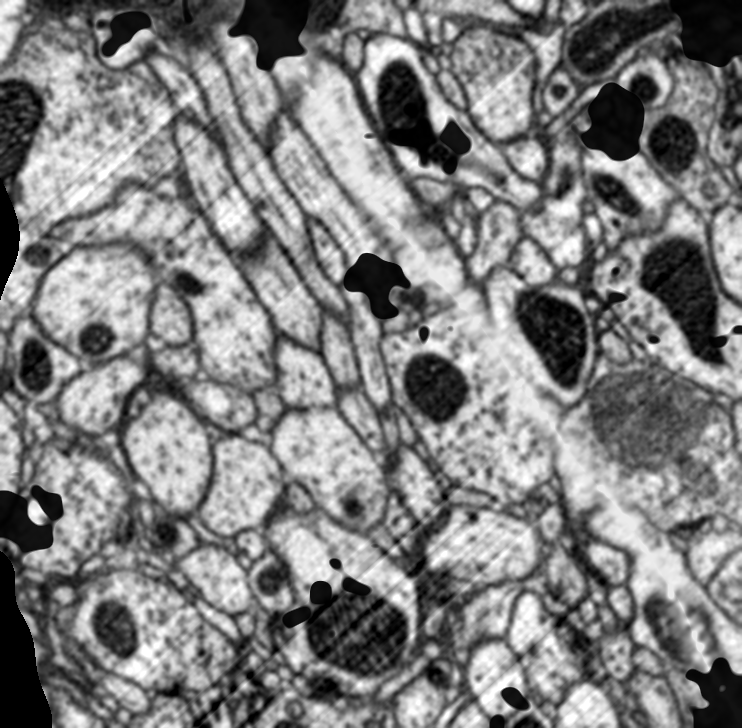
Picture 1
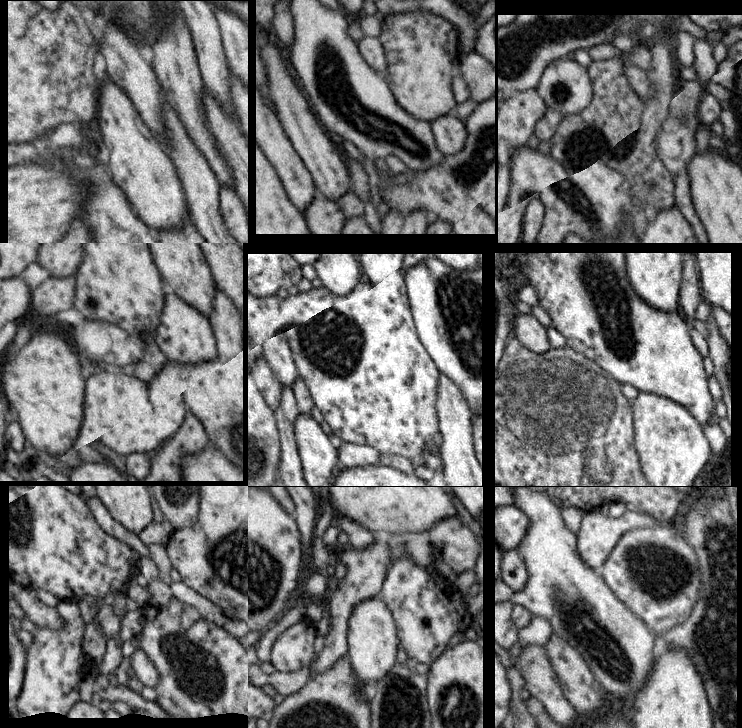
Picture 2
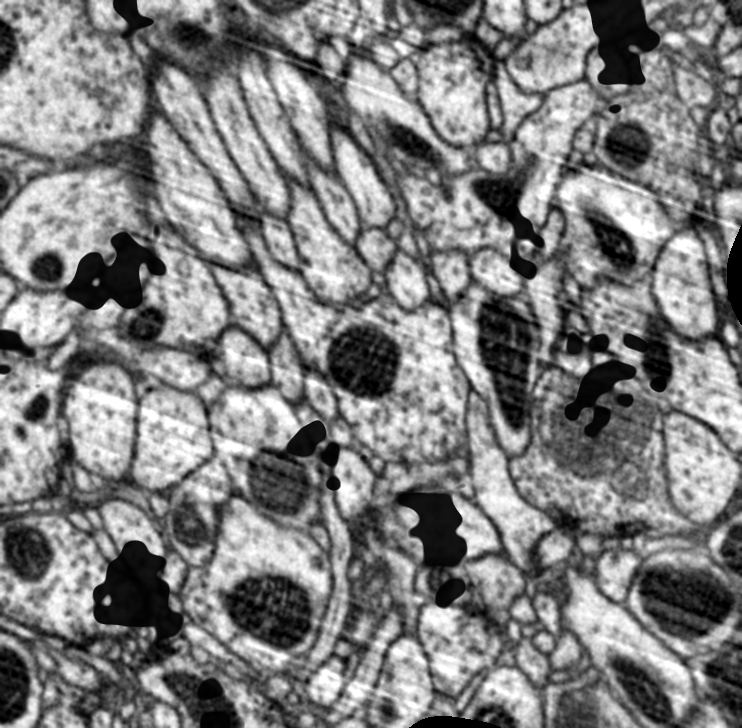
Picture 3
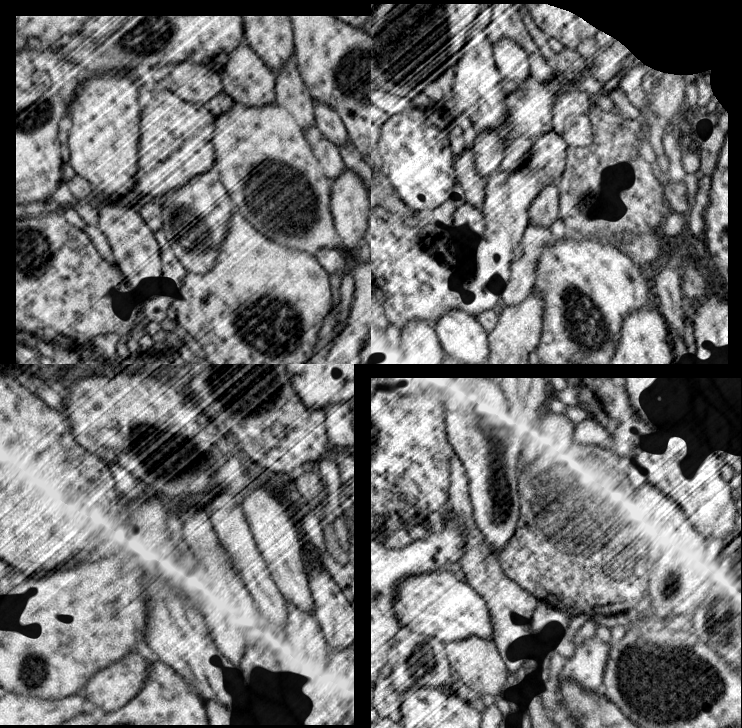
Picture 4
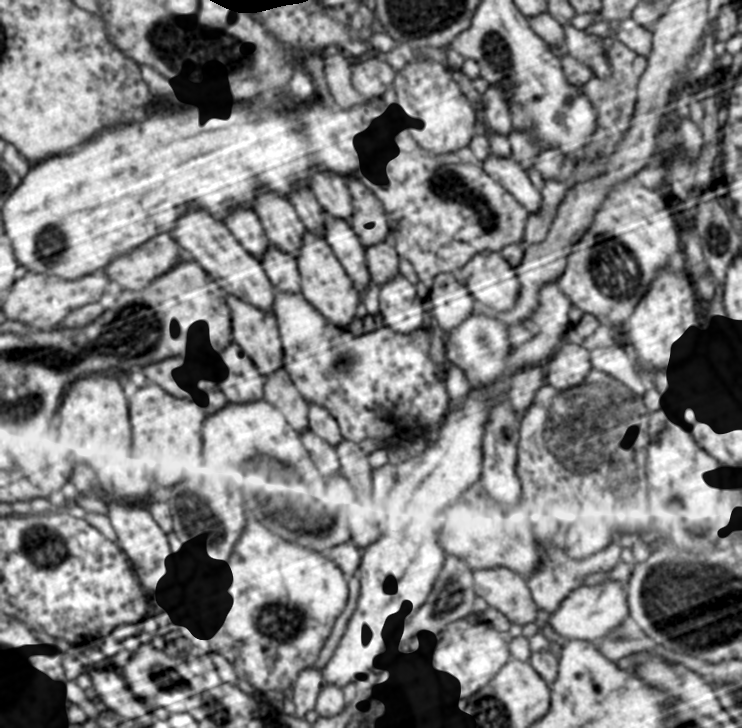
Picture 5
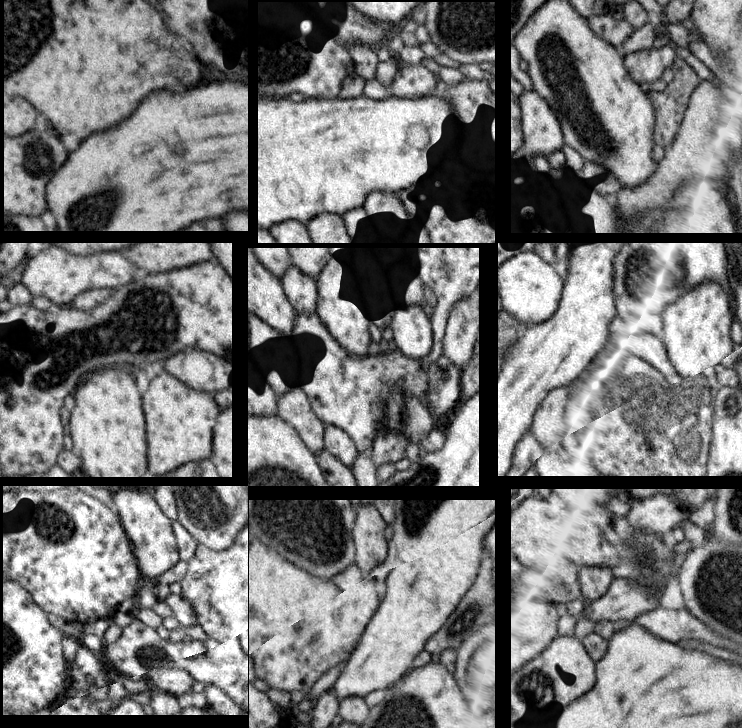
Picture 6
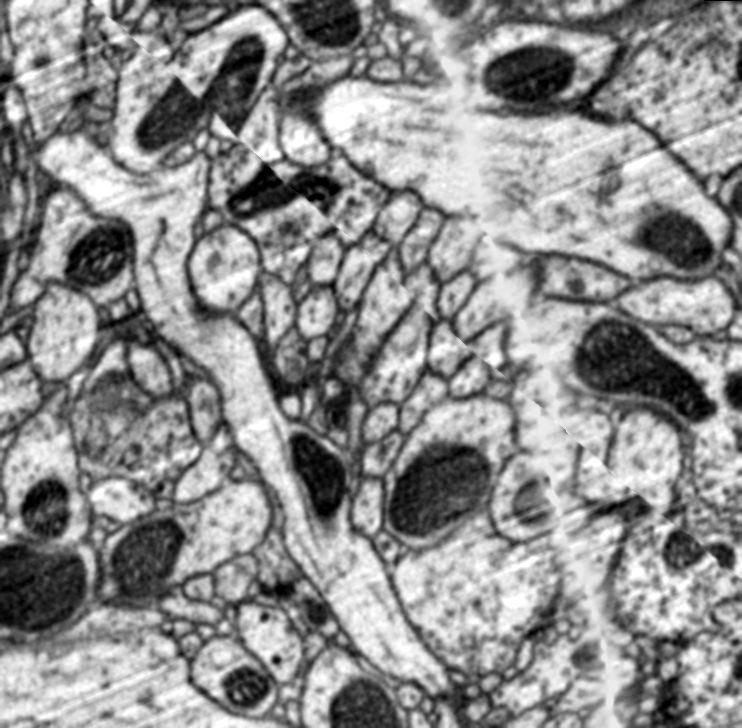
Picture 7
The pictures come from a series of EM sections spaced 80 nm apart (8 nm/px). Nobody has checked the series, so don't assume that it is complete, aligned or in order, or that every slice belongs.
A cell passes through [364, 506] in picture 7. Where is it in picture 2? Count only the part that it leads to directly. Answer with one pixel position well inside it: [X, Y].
[318, 455]

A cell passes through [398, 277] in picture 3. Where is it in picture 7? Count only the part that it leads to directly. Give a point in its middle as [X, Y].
[316, 315]

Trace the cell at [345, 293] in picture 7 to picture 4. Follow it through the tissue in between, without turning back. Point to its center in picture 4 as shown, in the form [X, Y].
[302, 626]

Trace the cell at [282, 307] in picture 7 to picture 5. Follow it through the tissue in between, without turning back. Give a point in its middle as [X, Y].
[452, 305]

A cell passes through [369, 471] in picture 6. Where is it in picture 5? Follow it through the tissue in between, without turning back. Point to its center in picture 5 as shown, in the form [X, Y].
[355, 466]

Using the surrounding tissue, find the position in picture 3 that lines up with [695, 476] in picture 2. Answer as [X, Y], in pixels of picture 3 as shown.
[729, 493]

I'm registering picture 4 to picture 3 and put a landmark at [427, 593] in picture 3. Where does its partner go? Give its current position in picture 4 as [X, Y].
[408, 668]

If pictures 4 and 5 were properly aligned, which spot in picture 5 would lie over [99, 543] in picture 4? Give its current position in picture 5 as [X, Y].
[110, 131]

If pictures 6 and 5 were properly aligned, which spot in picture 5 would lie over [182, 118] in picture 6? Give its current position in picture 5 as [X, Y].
[140, 133]

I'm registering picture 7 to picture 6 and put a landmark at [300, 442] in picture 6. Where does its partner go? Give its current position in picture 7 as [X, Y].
[426, 414]

